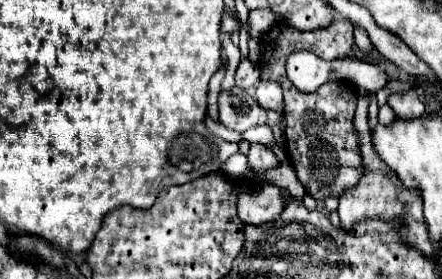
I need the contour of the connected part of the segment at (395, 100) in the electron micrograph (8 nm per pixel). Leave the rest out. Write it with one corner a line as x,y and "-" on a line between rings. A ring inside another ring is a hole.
415,88
407,92
399,92
399,94
397,92
389,94
387,104
399,118
419,118
421,114
425,114
425,106
419,100

